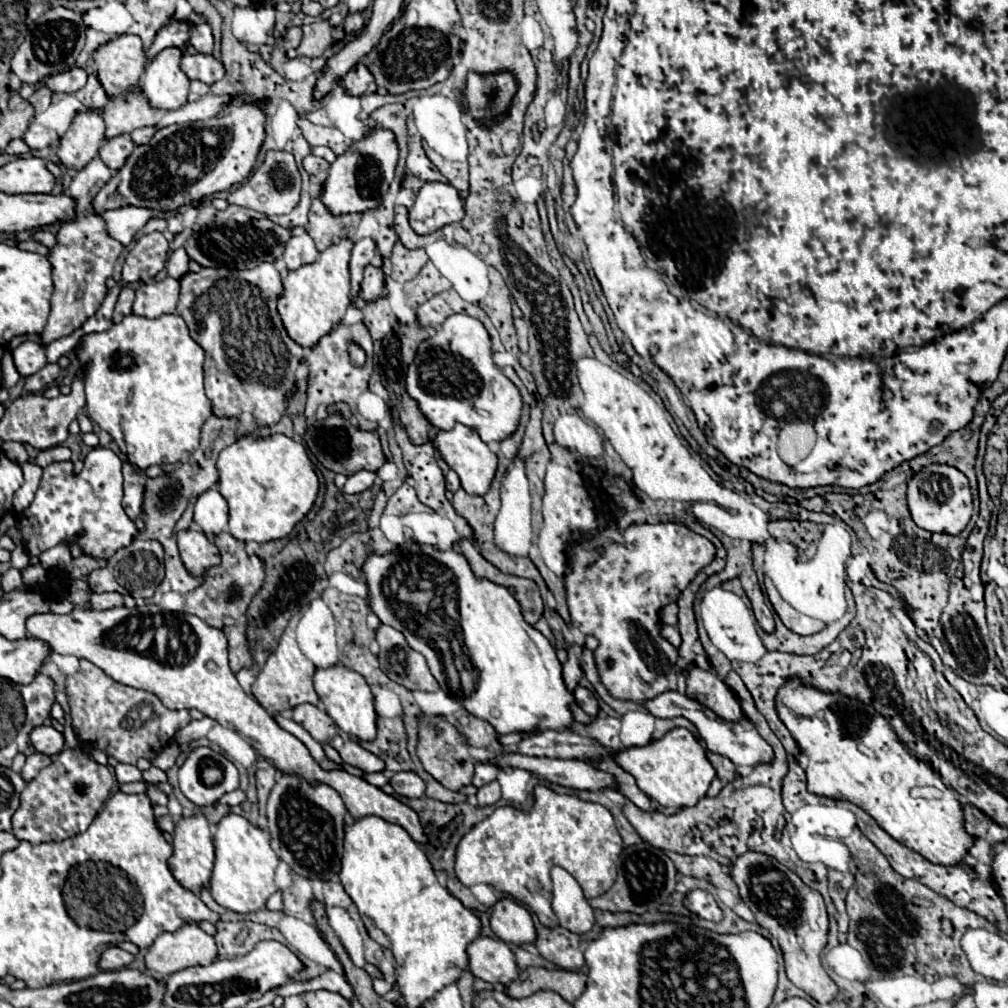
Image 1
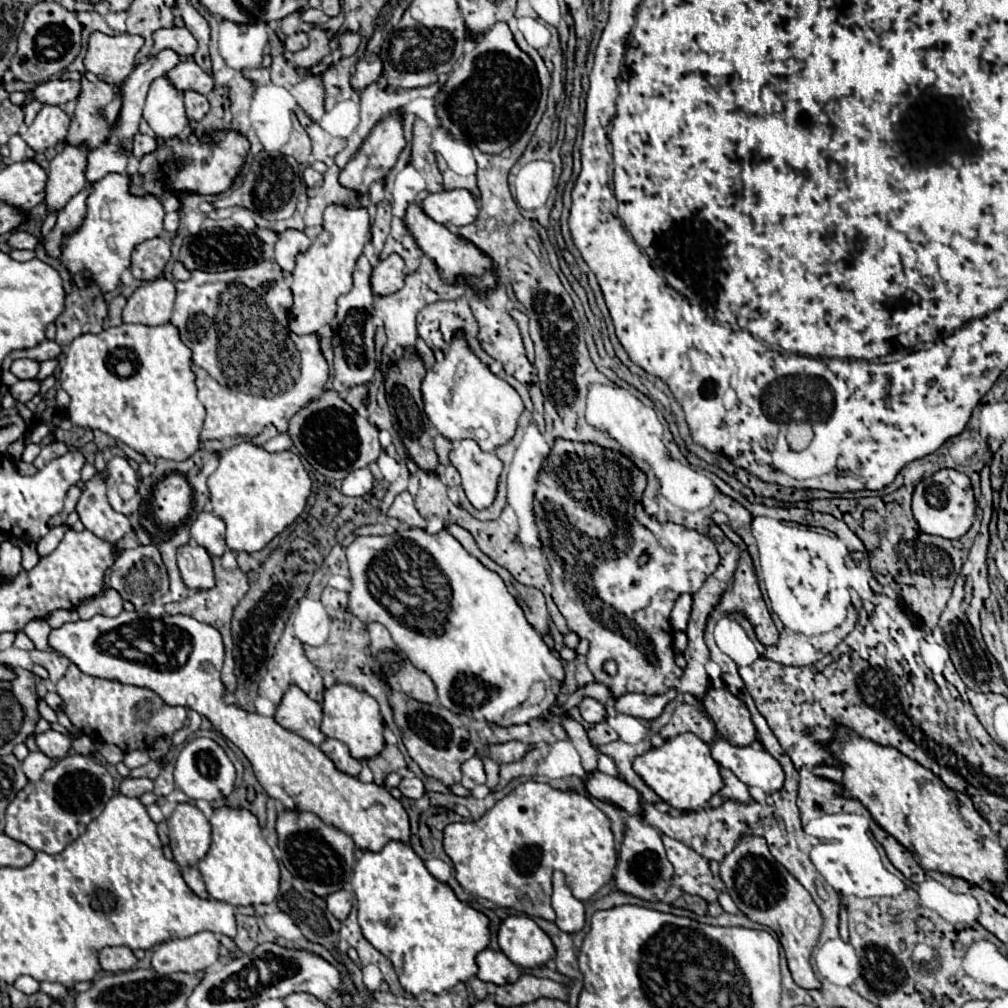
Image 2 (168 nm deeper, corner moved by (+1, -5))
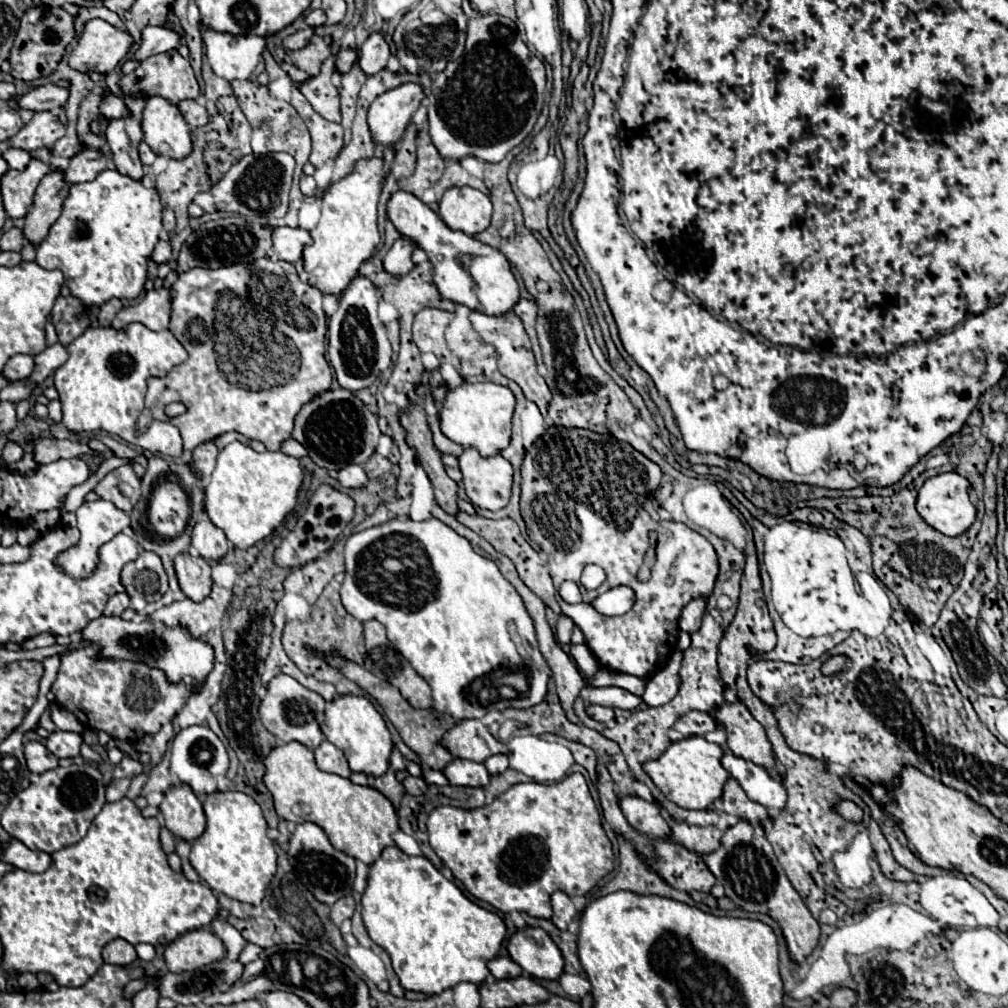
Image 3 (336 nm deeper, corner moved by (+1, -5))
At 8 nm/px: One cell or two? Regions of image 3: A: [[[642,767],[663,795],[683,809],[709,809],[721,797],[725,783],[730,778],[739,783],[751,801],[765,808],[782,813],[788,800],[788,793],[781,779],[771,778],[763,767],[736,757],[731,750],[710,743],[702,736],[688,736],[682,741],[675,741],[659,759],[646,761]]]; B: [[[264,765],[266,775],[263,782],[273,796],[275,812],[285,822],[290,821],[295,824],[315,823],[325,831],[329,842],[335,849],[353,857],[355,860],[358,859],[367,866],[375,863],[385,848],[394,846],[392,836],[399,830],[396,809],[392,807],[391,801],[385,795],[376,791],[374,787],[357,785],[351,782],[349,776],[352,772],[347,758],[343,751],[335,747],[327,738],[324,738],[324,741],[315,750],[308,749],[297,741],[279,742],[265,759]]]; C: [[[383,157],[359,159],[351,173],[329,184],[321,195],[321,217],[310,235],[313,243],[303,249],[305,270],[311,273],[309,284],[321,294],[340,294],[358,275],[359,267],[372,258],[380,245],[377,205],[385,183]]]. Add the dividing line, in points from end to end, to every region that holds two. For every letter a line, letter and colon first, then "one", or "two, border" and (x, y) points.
A: two, border (725, 749), (722, 754), (721, 764), (730, 777)
B: two, border (313, 750), (314, 761), (318, 768), (325, 772), (333, 772), (348, 778)
C: one

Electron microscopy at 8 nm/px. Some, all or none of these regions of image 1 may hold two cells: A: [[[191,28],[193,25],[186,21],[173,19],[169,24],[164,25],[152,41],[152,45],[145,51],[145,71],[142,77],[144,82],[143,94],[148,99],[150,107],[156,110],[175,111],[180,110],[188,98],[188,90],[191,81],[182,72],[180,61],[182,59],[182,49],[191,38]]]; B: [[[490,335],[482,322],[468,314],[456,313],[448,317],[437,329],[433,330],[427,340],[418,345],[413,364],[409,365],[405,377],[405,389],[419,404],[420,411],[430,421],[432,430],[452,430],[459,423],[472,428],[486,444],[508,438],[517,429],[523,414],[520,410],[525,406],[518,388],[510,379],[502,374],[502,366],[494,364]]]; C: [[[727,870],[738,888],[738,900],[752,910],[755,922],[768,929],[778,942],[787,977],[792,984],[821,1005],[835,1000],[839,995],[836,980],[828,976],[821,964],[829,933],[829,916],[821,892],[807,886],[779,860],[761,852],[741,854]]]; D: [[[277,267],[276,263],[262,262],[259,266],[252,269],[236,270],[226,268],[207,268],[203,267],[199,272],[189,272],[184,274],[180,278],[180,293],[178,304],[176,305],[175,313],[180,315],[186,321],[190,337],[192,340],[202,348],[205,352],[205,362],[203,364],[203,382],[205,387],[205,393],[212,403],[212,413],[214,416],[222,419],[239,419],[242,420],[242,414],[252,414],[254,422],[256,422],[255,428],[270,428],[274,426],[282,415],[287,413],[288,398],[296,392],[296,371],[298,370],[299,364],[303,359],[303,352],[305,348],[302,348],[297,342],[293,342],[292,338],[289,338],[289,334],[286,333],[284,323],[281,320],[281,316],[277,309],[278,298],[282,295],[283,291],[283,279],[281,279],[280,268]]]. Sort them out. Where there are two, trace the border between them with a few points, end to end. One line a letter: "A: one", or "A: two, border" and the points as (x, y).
A: two, border (180, 47), (168, 46), (147, 63)
B: one
C: one
D: one

